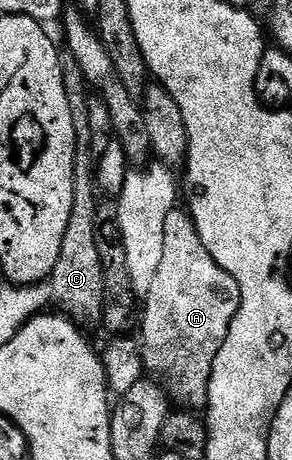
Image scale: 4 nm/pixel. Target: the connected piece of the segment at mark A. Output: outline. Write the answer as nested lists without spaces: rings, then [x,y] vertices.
[[[185,209],[168,212],[168,220],[164,220],[164,256],[144,302],[146,307],[140,310],[140,345],[145,373],[179,407],[205,407],[212,364],[228,336],[242,297],[236,280],[204,248],[204,240],[200,240],[200,232],[196,232],[196,224]]]

